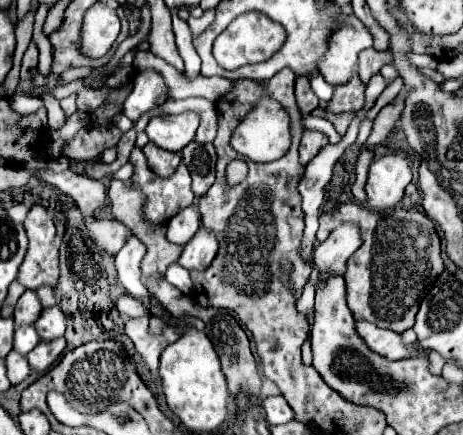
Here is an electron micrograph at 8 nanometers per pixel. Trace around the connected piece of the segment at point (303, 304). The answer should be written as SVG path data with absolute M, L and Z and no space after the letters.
M314 266L314 272L310 274L310 280L303 288L301 297L297 300L297 309L300 313L303 313L309 319L315 316L315 291L316 291L316 278L318 276L318 268Z

